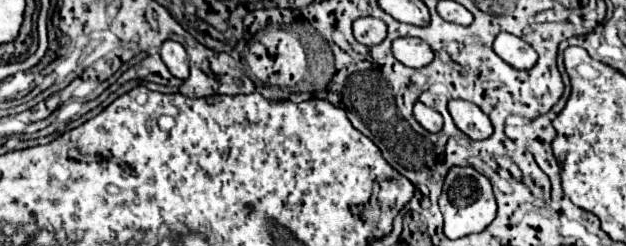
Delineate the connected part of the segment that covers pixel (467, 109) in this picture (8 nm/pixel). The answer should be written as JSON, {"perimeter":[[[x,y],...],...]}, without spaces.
{"perimeter":[[[451,100],[449,102],[449,114],[453,116],[457,128],[465,132],[473,140],[485,140],[493,134],[491,120],[483,110],[467,100]]]}

